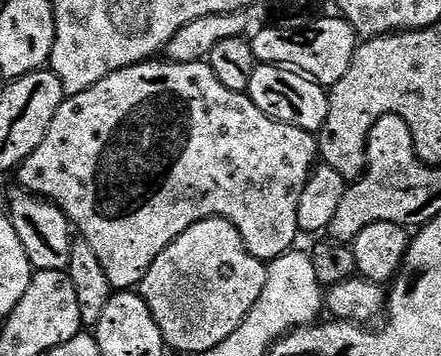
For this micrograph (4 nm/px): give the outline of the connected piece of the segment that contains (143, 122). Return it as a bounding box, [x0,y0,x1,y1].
[16,61,319,292]

